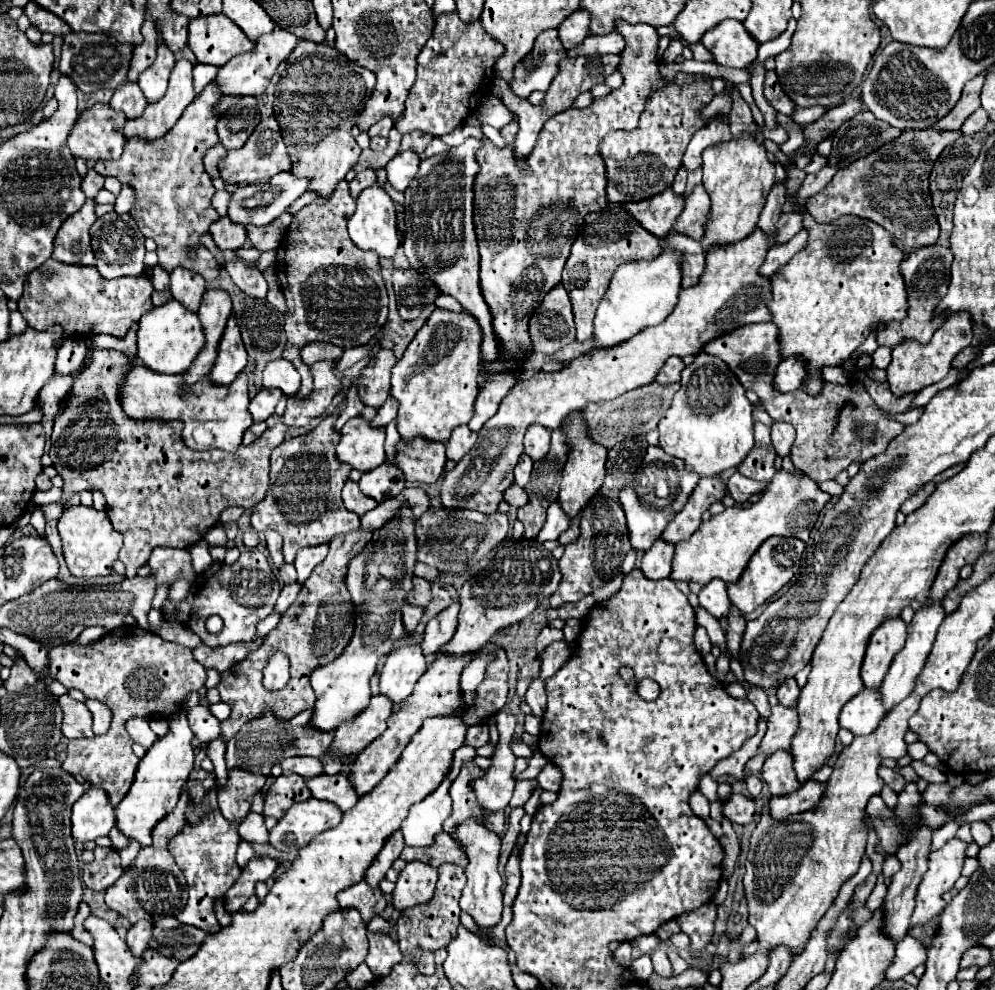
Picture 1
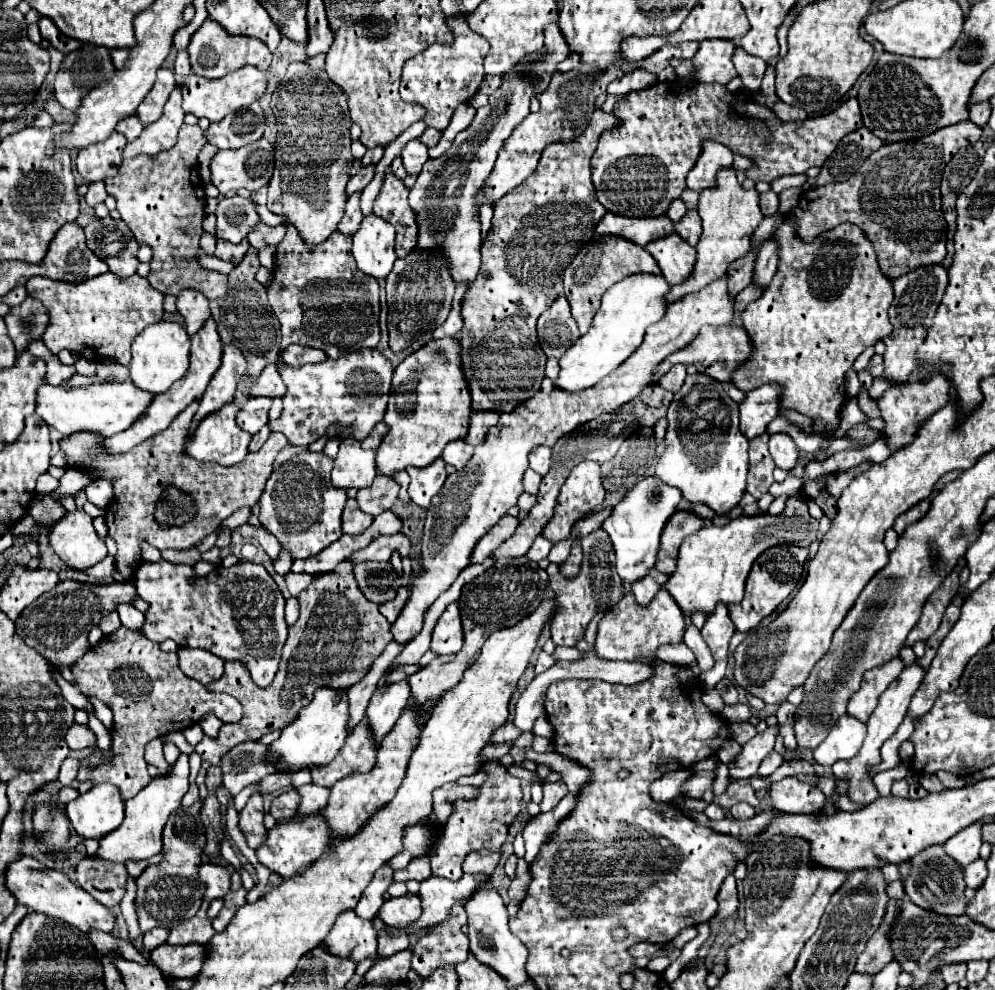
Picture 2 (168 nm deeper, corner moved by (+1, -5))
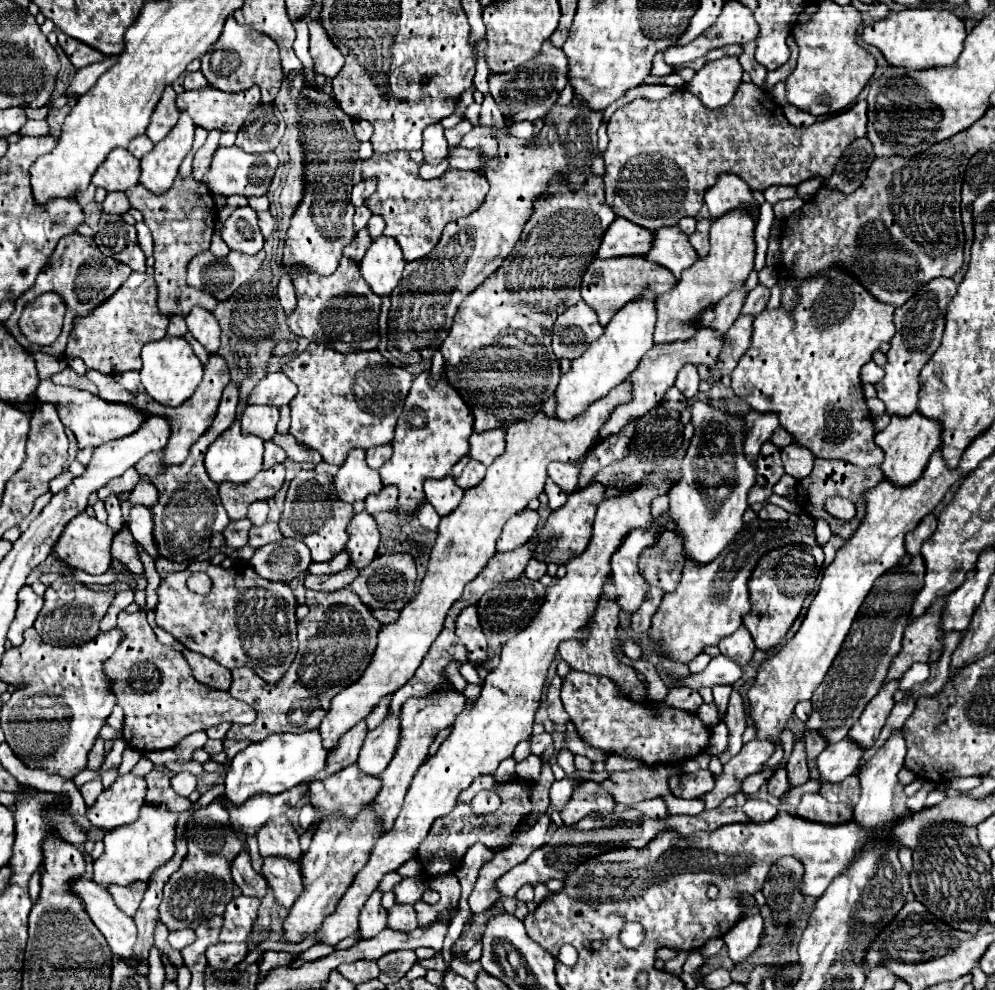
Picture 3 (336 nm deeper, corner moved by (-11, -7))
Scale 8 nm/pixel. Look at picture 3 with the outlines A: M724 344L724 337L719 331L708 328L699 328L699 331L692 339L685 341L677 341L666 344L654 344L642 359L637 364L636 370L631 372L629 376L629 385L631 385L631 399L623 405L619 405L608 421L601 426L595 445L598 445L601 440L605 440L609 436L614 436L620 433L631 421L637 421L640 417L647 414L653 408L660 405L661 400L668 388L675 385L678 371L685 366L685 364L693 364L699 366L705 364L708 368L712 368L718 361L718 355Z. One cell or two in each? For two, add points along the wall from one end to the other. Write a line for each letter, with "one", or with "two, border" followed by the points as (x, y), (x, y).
A: one

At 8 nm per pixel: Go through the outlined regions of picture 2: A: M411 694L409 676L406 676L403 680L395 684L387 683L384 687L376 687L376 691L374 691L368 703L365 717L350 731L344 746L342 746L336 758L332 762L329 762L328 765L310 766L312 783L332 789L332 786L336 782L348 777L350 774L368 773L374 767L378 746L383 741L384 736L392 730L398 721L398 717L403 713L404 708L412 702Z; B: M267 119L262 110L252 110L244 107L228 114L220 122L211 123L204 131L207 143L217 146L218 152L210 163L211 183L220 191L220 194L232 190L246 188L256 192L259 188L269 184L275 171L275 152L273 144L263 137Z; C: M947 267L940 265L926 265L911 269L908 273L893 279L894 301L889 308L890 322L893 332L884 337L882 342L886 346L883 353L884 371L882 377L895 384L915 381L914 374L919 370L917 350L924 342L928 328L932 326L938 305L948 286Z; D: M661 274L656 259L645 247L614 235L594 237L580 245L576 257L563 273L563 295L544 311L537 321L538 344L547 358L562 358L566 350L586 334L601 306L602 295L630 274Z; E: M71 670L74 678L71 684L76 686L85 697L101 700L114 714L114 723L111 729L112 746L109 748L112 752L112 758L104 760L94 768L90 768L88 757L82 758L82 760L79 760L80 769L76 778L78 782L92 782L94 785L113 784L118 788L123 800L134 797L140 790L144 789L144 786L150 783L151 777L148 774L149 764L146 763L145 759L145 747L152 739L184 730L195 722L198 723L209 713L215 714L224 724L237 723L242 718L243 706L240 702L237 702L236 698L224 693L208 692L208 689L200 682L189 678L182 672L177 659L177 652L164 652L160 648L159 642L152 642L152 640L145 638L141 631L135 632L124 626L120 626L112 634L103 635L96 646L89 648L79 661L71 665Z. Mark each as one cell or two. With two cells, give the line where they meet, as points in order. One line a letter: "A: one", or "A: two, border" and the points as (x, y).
A: two, border (364, 717), (367, 719), (372, 739), (378, 745)
B: two, border (263, 137), (235, 149), (219, 149)
C: one
D: two, border (563, 295), (571, 315), (580, 335)
E: one

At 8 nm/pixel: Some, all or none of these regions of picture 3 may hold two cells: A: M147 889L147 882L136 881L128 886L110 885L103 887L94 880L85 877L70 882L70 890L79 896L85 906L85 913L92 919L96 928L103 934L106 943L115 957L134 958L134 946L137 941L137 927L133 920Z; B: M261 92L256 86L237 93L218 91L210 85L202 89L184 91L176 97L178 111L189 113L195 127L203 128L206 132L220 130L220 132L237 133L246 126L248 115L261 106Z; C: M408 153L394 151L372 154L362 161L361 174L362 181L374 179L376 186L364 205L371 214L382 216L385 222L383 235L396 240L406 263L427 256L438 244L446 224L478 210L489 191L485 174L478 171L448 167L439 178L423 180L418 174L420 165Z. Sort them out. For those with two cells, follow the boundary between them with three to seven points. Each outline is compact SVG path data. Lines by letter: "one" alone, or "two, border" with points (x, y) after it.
A: two, border (107, 887), (107, 891), (115, 904), (132, 917)
B: one
C: one

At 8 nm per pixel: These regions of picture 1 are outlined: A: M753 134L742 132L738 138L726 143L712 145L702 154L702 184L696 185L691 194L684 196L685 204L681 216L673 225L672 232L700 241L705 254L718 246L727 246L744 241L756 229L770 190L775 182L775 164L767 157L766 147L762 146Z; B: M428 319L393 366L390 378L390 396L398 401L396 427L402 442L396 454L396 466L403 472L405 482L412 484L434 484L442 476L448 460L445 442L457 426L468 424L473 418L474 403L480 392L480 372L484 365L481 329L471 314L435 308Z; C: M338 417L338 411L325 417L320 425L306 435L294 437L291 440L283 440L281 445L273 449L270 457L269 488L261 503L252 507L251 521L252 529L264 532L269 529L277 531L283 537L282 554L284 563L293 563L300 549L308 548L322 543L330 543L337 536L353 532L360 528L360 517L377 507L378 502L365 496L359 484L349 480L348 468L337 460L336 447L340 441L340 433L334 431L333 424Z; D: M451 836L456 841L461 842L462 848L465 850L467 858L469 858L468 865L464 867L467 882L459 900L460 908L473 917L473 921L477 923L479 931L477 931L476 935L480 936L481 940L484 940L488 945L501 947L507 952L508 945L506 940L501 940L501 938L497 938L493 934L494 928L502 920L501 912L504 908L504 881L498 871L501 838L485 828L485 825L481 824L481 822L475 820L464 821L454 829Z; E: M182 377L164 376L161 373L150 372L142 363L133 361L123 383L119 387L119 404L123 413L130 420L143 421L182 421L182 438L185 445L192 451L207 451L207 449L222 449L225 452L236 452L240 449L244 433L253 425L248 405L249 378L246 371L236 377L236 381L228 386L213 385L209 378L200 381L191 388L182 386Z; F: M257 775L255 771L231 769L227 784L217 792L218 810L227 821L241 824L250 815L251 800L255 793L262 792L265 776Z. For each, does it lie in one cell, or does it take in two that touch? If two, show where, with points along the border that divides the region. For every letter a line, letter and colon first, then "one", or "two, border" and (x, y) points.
A: two, border (702, 183), (709, 197), (709, 209), (703, 226), (704, 232), (701, 241)
B: two, border (401, 443), (407, 444), (416, 438), (442, 441), (444, 443)
C: two, border (348, 479), (341, 489), (342, 503), (359, 518)
D: one
E: one
F: one

